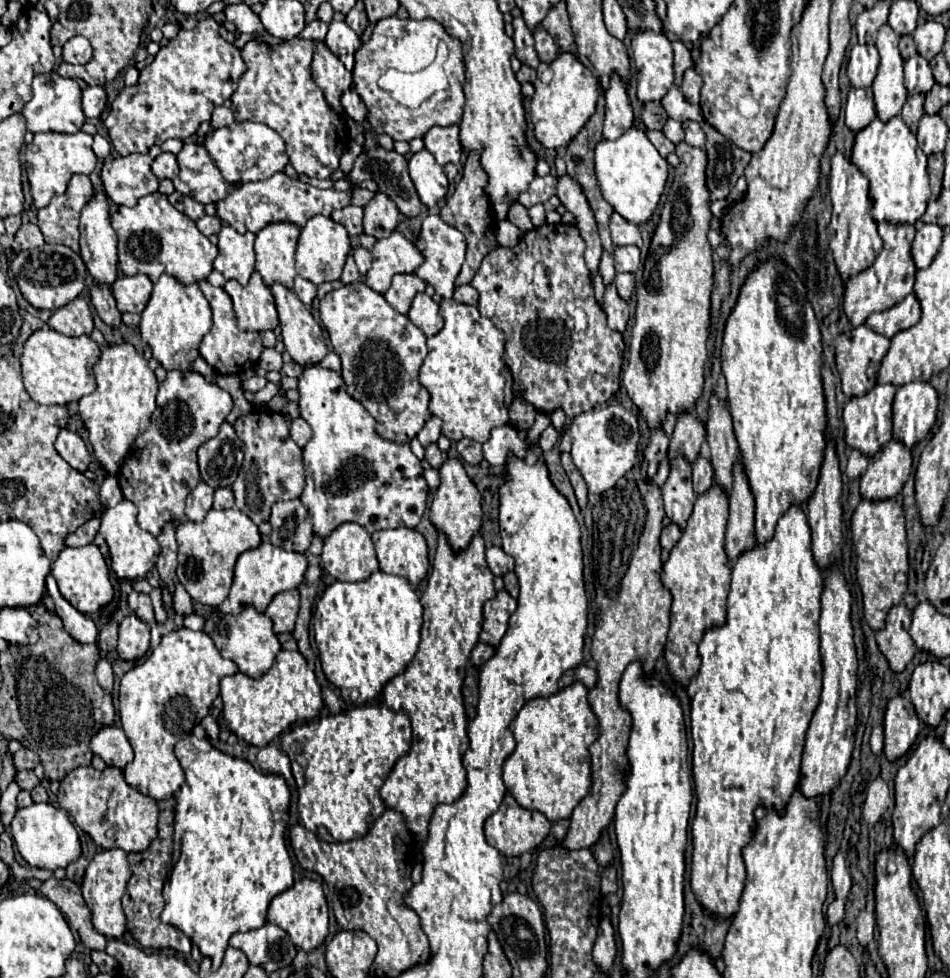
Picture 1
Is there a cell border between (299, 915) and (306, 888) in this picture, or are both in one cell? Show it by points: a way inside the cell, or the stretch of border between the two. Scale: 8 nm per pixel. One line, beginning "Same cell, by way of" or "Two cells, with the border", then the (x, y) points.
Same cell, by way of (302, 903)

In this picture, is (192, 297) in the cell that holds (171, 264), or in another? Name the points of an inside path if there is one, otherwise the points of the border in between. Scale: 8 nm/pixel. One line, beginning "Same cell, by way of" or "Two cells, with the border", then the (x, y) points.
Two cells, with the border (153, 283), (156, 283), (162, 274), (174, 276), (182, 284), (199, 282)

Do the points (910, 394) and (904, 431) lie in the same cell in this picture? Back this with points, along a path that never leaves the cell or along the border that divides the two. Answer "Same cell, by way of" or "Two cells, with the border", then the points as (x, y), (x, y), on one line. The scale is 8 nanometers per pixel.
Same cell, by way of (913, 407), (905, 430)

